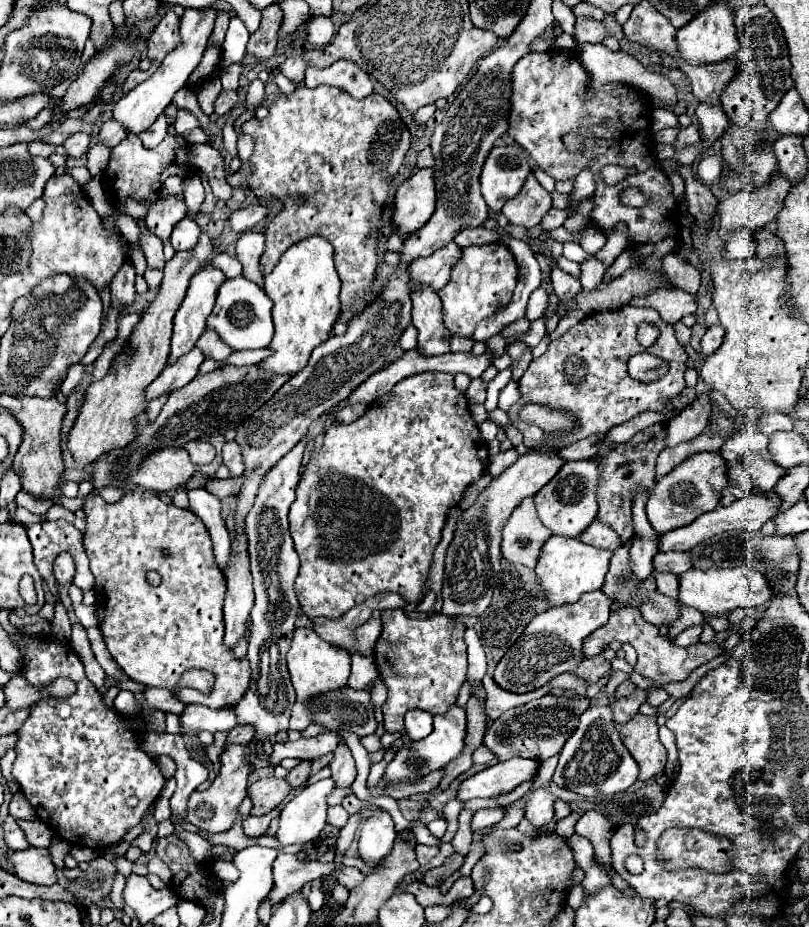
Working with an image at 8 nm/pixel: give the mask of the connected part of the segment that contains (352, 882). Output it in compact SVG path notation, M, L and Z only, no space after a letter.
M344 867L342 871L336 871L334 877L338 877L338 883L344 885L348 891L356 889L356 885L360 885L364 881L364 875L354 867Z

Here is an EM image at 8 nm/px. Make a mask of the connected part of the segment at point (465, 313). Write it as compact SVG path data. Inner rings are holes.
M488 243L464 247L462 257L452 265L448 285L438 291L444 305L444 325L448 327L448 331L452 335L472 337L472 331L480 321L490 319L496 311L512 301L516 277L518 265L506 245Z

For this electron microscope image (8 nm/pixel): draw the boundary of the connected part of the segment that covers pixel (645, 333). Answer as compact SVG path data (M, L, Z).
M642 325L640 333L638 333L638 341L642 345L652 345L656 341L656 329L652 325Z

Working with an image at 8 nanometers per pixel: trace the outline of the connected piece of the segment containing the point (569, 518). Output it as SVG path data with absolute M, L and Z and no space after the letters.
M594 459L564 463L560 467L560 471L554 475L554 479L546 487L542 487L540 493L536 493L536 497L534 497L540 521L548 529L552 529L554 535L578 537L596 519L598 483L600 483L600 465Z

